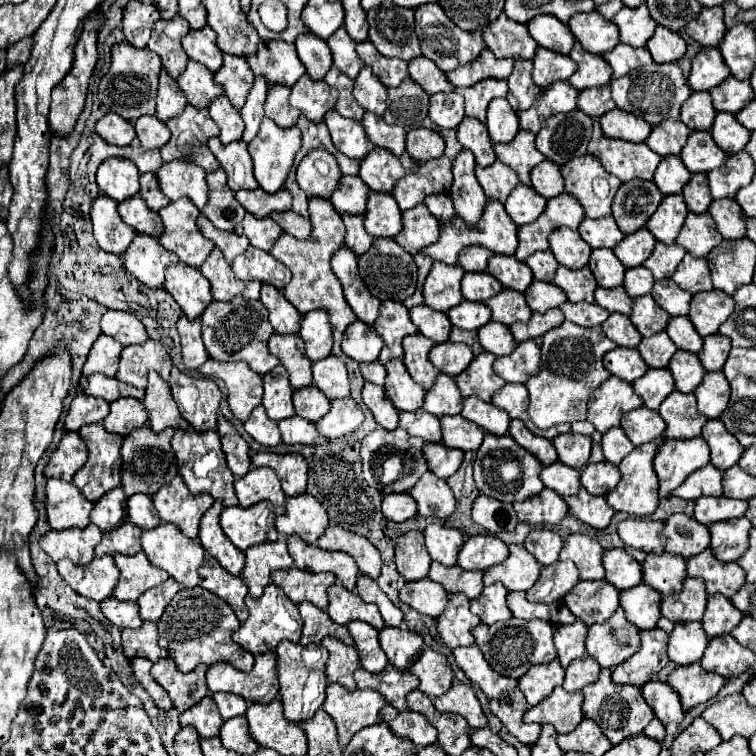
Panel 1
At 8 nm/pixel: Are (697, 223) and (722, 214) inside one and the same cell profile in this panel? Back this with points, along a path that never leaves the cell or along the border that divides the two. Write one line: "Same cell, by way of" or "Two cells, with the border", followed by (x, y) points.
Two cells, with the border (709, 211), (709, 214), (711, 214), (712, 219), (715, 221), (717, 230), (721, 233), (721, 236), (724, 239)

